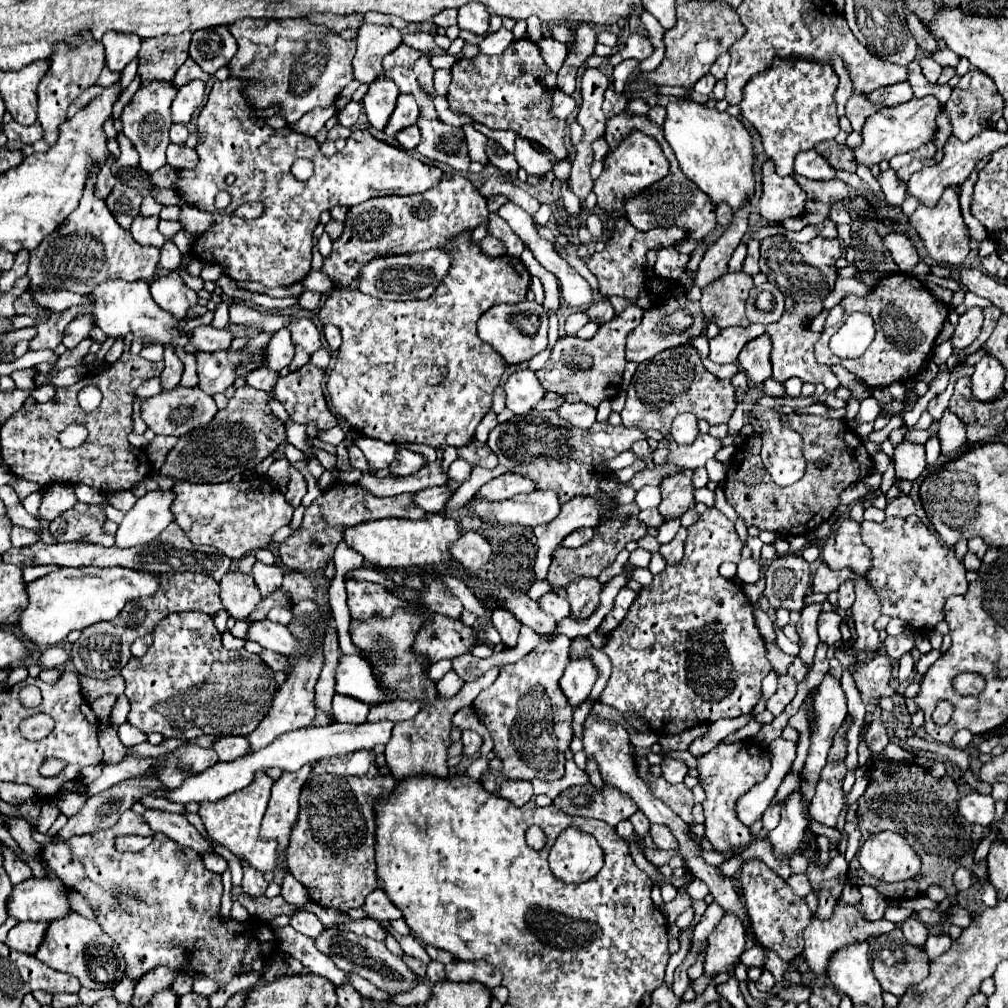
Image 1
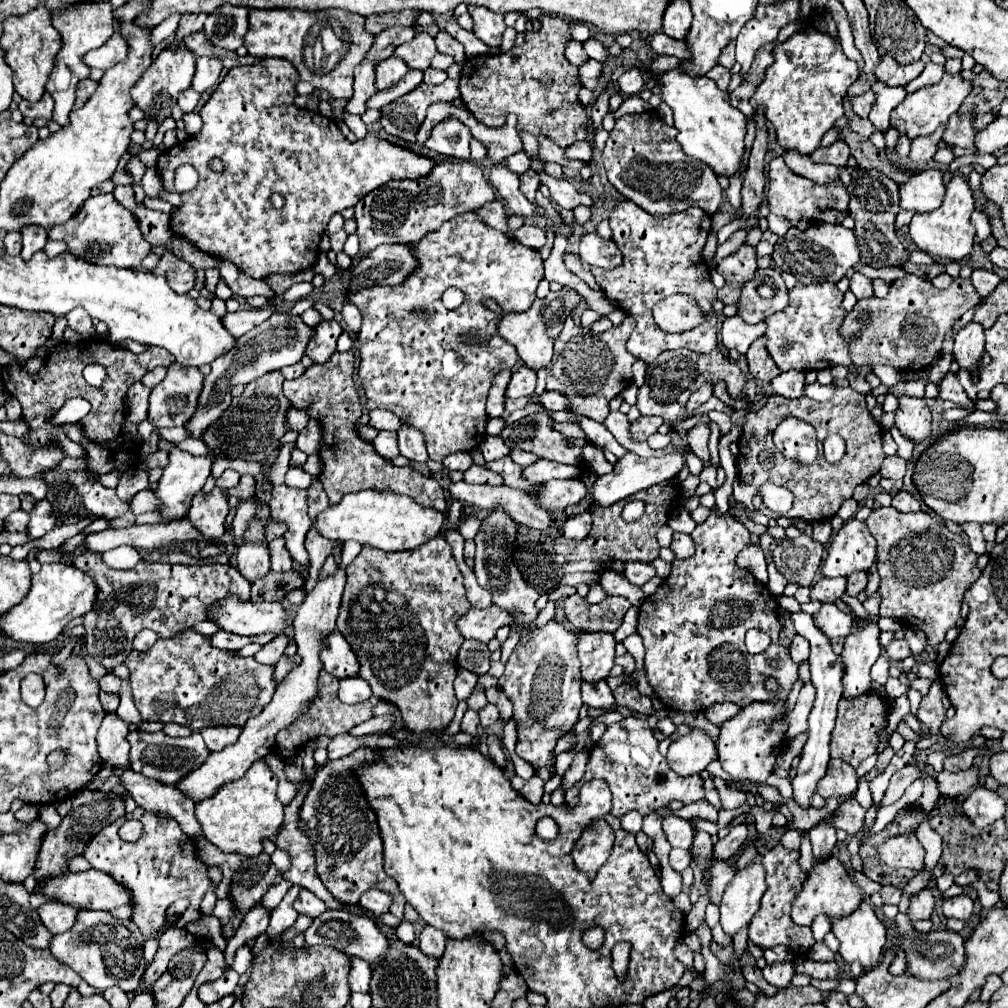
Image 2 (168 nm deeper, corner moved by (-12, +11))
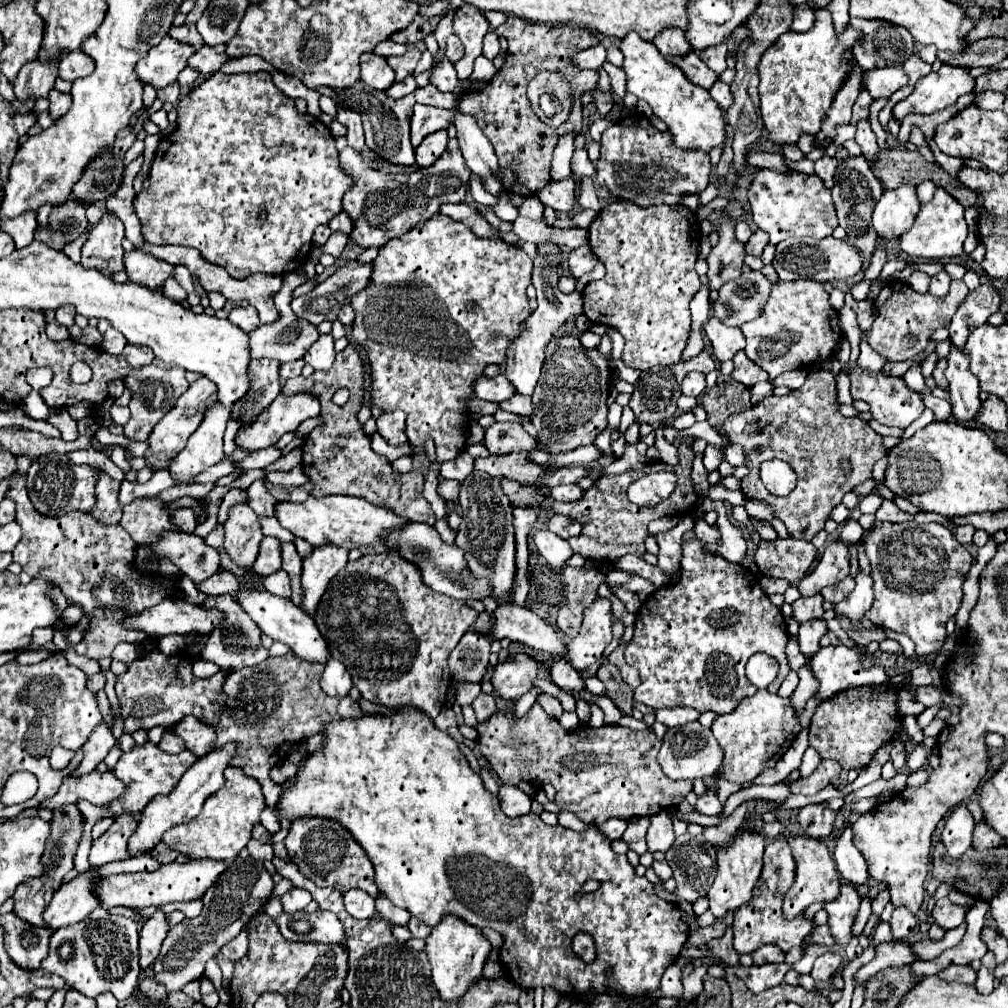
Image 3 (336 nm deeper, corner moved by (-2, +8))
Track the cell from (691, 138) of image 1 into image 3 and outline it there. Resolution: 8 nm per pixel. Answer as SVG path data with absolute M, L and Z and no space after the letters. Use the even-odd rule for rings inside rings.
M634 31L622 39L620 51L624 53L622 69L628 77L628 91L638 99L648 101L654 115L668 125L676 147L682 147L684 151L692 149L710 153L716 145L724 143L724 111L714 103L714 99L710 99L708 89L690 83L678 67L666 63L652 41L642 41Z

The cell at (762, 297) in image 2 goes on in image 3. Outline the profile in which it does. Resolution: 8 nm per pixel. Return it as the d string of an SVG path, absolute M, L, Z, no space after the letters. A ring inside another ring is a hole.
M744 271L738 279L728 281L726 285L722 285L722 289L718 291L718 301L712 303L714 315L728 327L740 327L746 321L756 319L758 315L762 315L766 299L770 299L770 287L772 283L760 273L760 271Z

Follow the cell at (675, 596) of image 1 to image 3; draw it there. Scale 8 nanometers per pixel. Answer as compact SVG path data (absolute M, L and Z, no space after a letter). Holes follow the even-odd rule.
M700 539L682 541L682 549L684 557L680 567L680 579L656 589L636 613L634 637L624 651L628 665L636 667L642 681L640 687L634 691L634 699L654 709L692 707L698 713L730 713L736 709L736 703L752 695L752 683L748 683L744 675L744 665L752 651L764 651L778 659L778 677L768 685L768 691L776 693L790 671L784 653L788 643L788 631L780 609L770 603L768 595L762 591L758 579L750 573L750 569L738 563L730 563L718 553L704 551L704 541Z

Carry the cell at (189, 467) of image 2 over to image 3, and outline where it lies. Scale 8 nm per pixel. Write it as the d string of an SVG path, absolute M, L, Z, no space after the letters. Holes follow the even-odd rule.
M222 403L208 407L202 425L190 435L188 445L170 461L170 475L178 485L192 485L196 475L224 459L222 435L230 419L230 409Z

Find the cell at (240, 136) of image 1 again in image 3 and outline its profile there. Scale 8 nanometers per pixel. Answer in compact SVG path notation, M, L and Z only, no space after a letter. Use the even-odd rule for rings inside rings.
M222 71L214 73L210 79L206 79L202 85L198 85L194 91L184 95L178 103L178 129L172 131L168 137L164 137L156 149L148 179L150 187L144 189L134 199L136 215L142 221L142 233L146 241L154 245L170 243L170 245L188 245L202 253L204 259L208 259L214 265L224 267L234 279L246 279L254 273L268 273L268 275L286 275L288 271L296 271L300 265L306 263L310 247L312 247L312 235L318 225L328 223L332 217L336 217L342 211L342 197L352 187L352 177L346 175L346 171L340 165L338 149L334 147L334 137L330 129L318 119L308 113L298 113L294 107L294 101L278 91L278 87L272 83L272 75L266 71L258 73L244 73L244 75L226 75ZM260 211L266 211L268 217L260 219Z

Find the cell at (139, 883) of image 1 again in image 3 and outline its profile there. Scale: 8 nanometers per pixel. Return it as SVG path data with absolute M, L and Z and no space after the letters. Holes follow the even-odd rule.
M120 815L100 839L92 841L90 863L102 865L118 859L128 859L128 839L134 835L134 827L138 827L138 823L130 815Z

